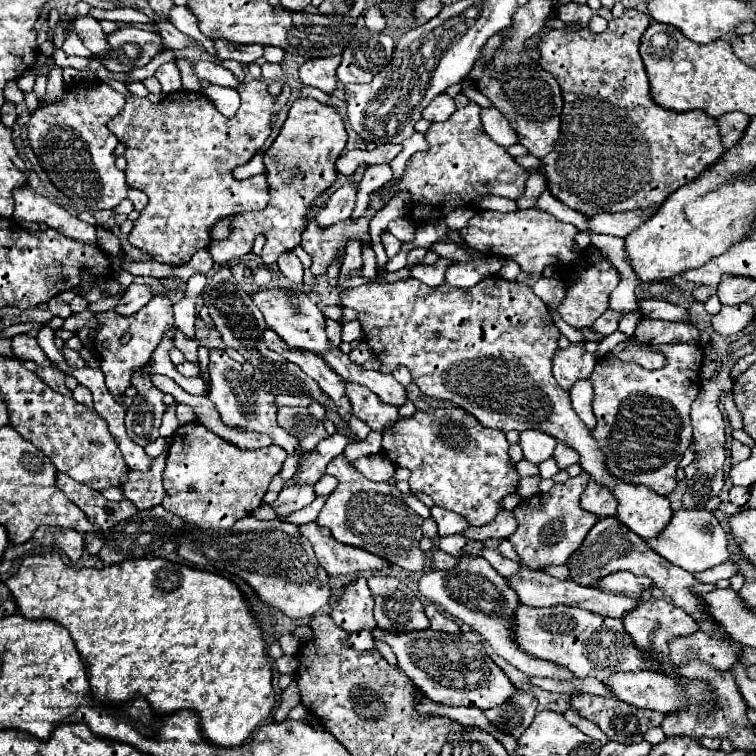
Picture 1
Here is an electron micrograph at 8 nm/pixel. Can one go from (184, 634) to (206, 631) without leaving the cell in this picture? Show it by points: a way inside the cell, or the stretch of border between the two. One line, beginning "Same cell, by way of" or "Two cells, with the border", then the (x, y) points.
Same cell, by way of (196, 635)

